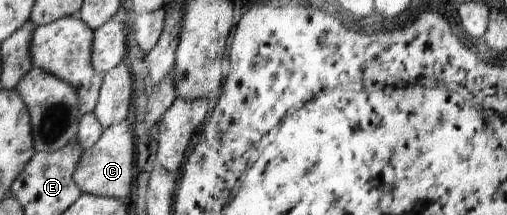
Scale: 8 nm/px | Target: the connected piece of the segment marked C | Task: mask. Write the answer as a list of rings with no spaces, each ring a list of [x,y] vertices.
[[[129,120],[104,128],[93,147],[84,150],[75,173],[75,183],[82,194],[95,194],[108,198],[125,199],[133,187],[133,132]]]

